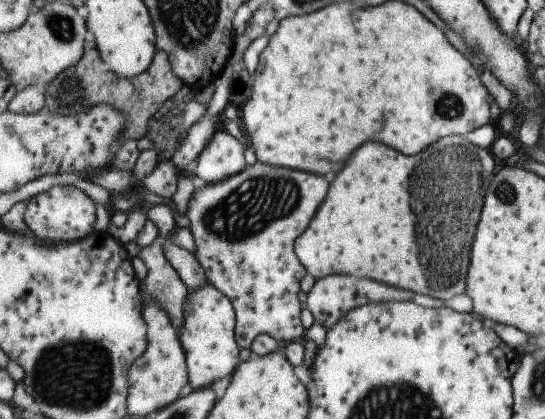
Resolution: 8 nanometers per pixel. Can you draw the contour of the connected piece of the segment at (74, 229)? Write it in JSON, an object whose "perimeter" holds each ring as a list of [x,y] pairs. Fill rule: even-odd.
{"perimeter":[[[54,187],[29,201],[24,222],[33,234],[41,239],[73,242],[88,238],[96,231],[98,211],[95,200],[78,187]]]}

